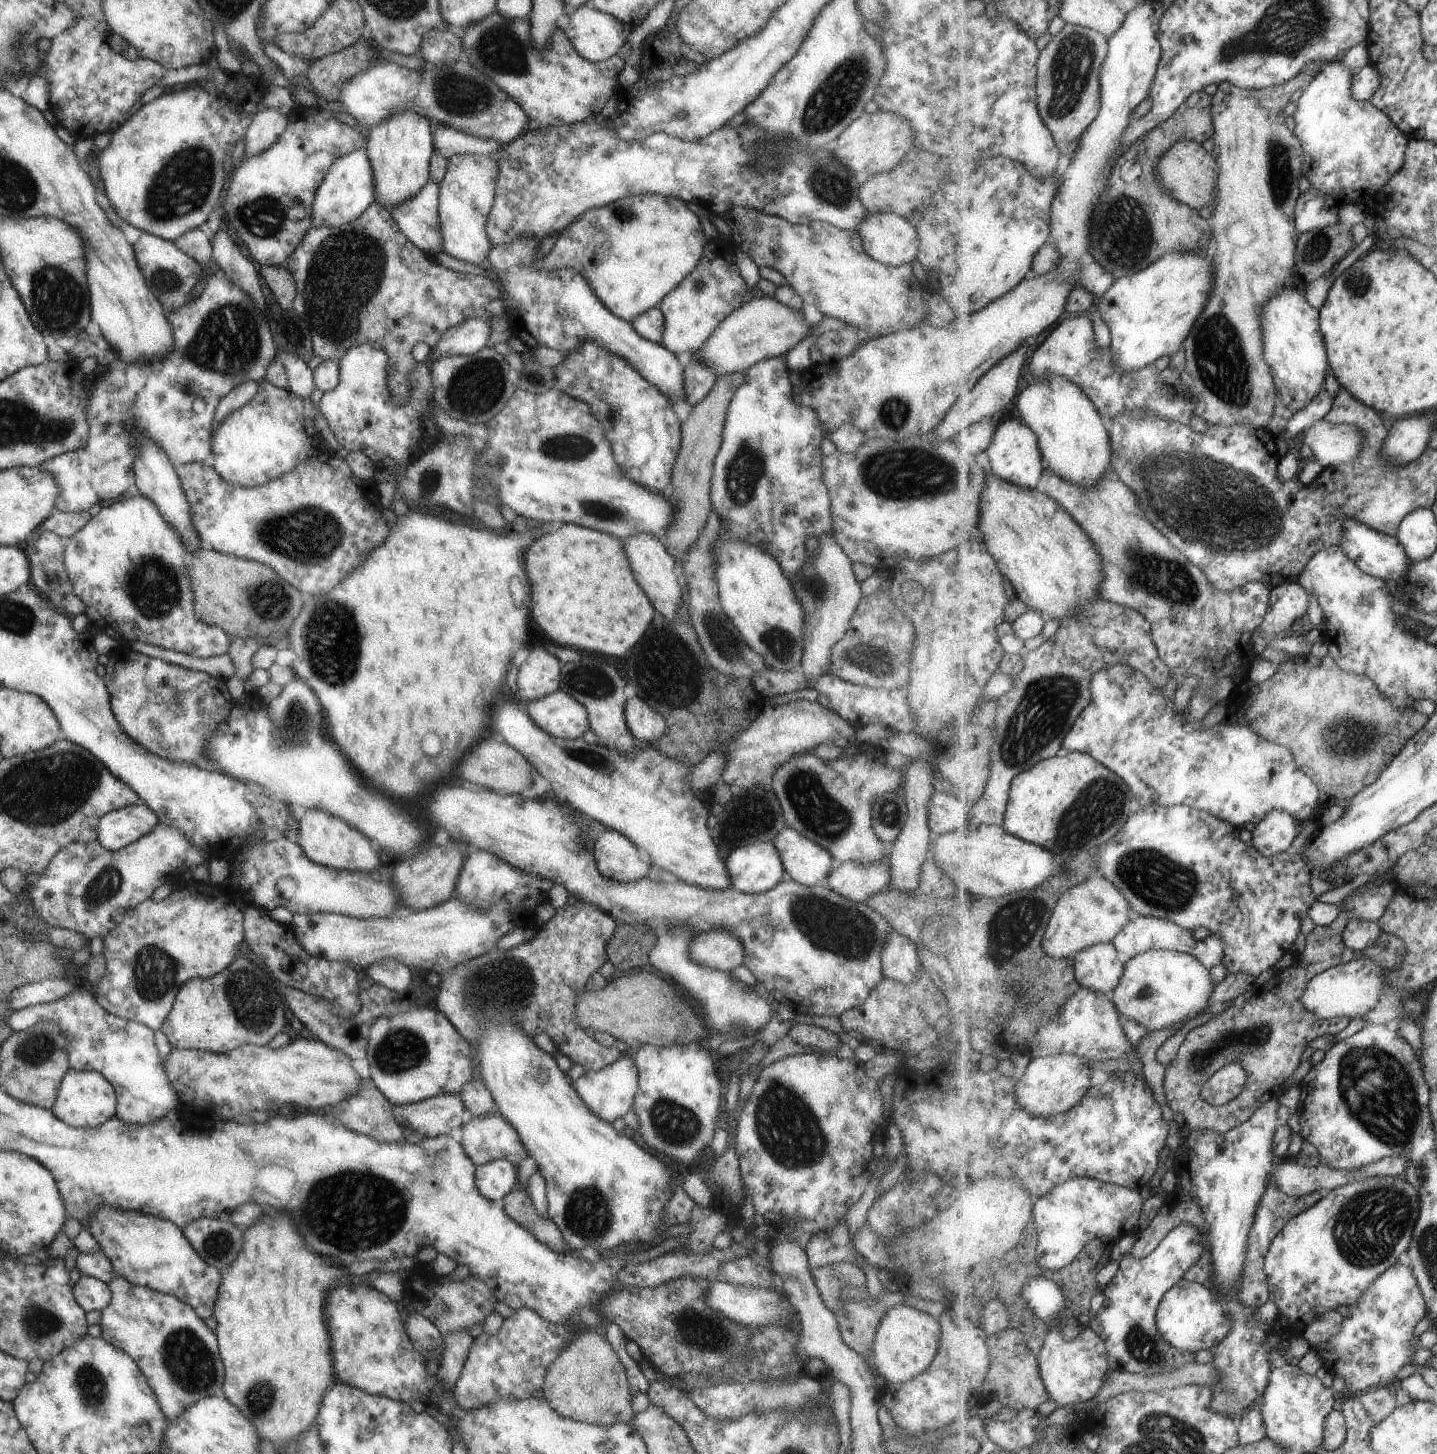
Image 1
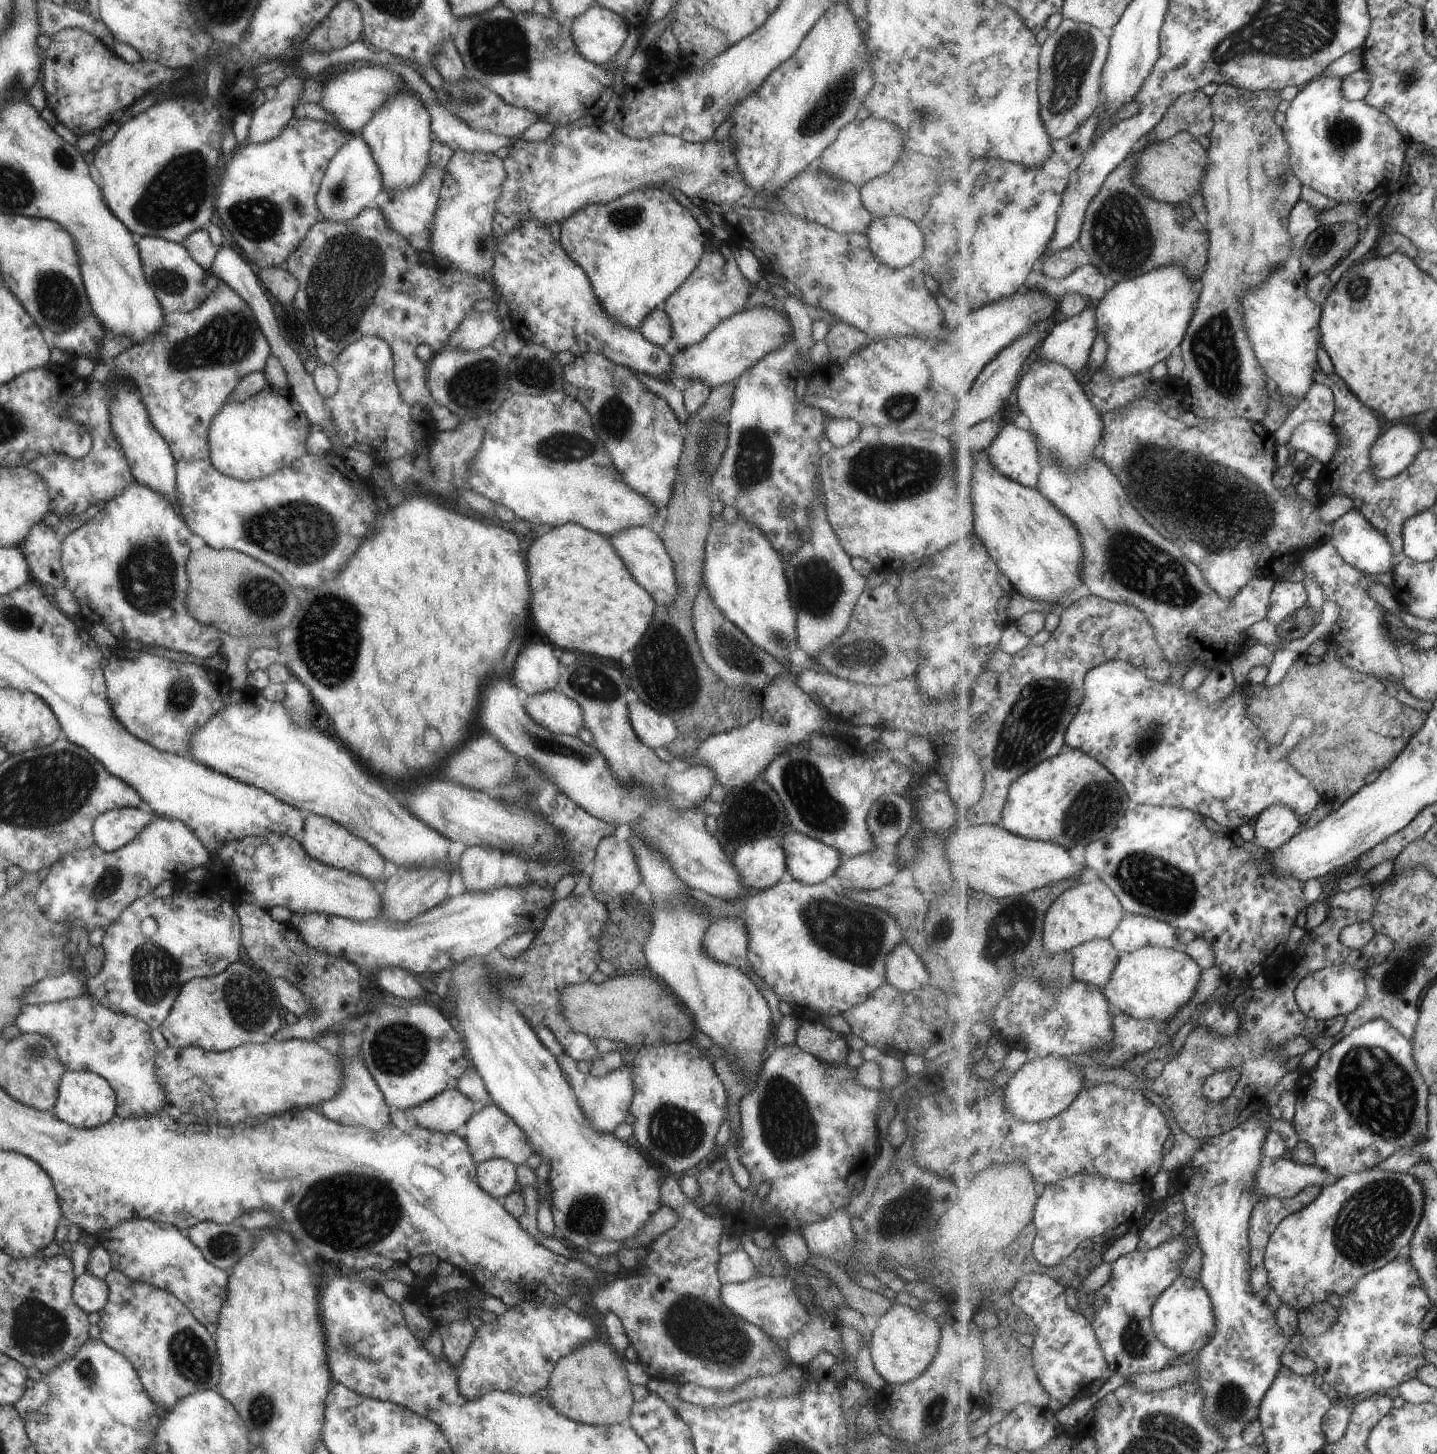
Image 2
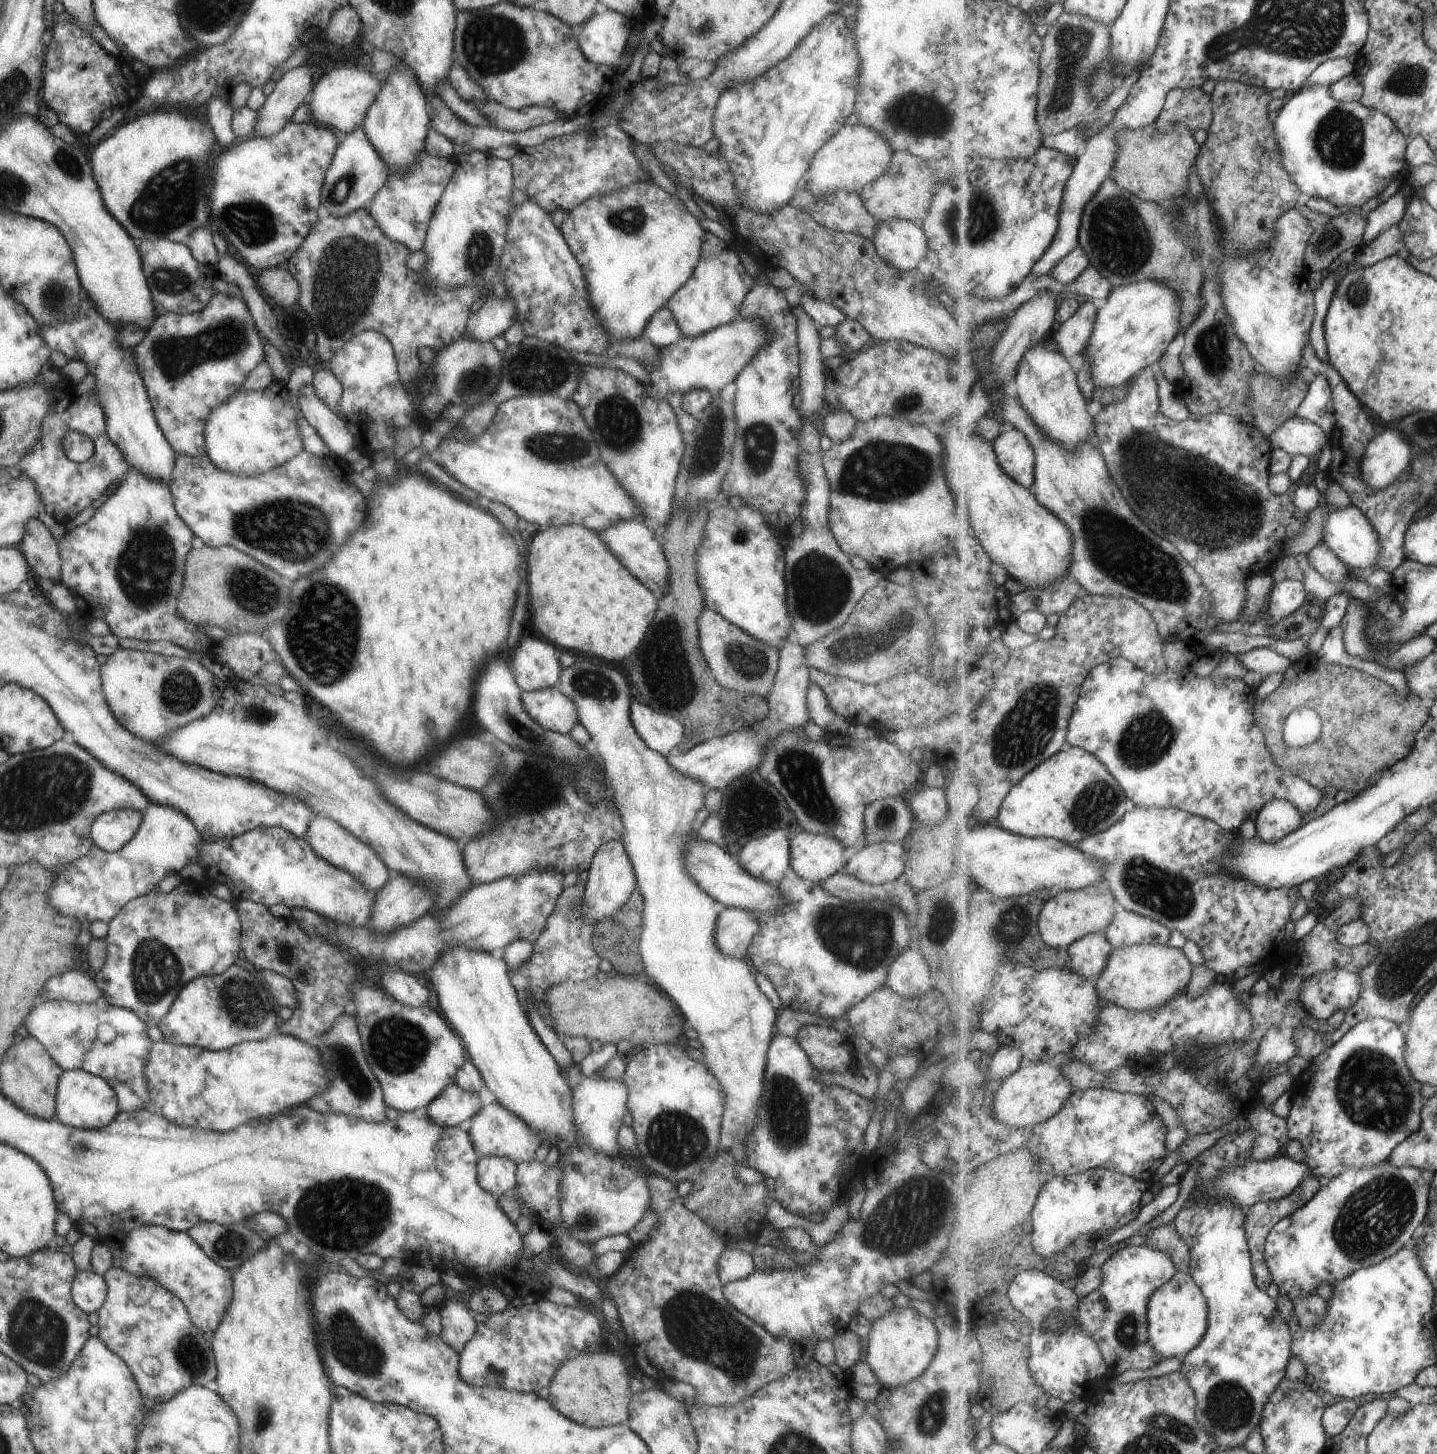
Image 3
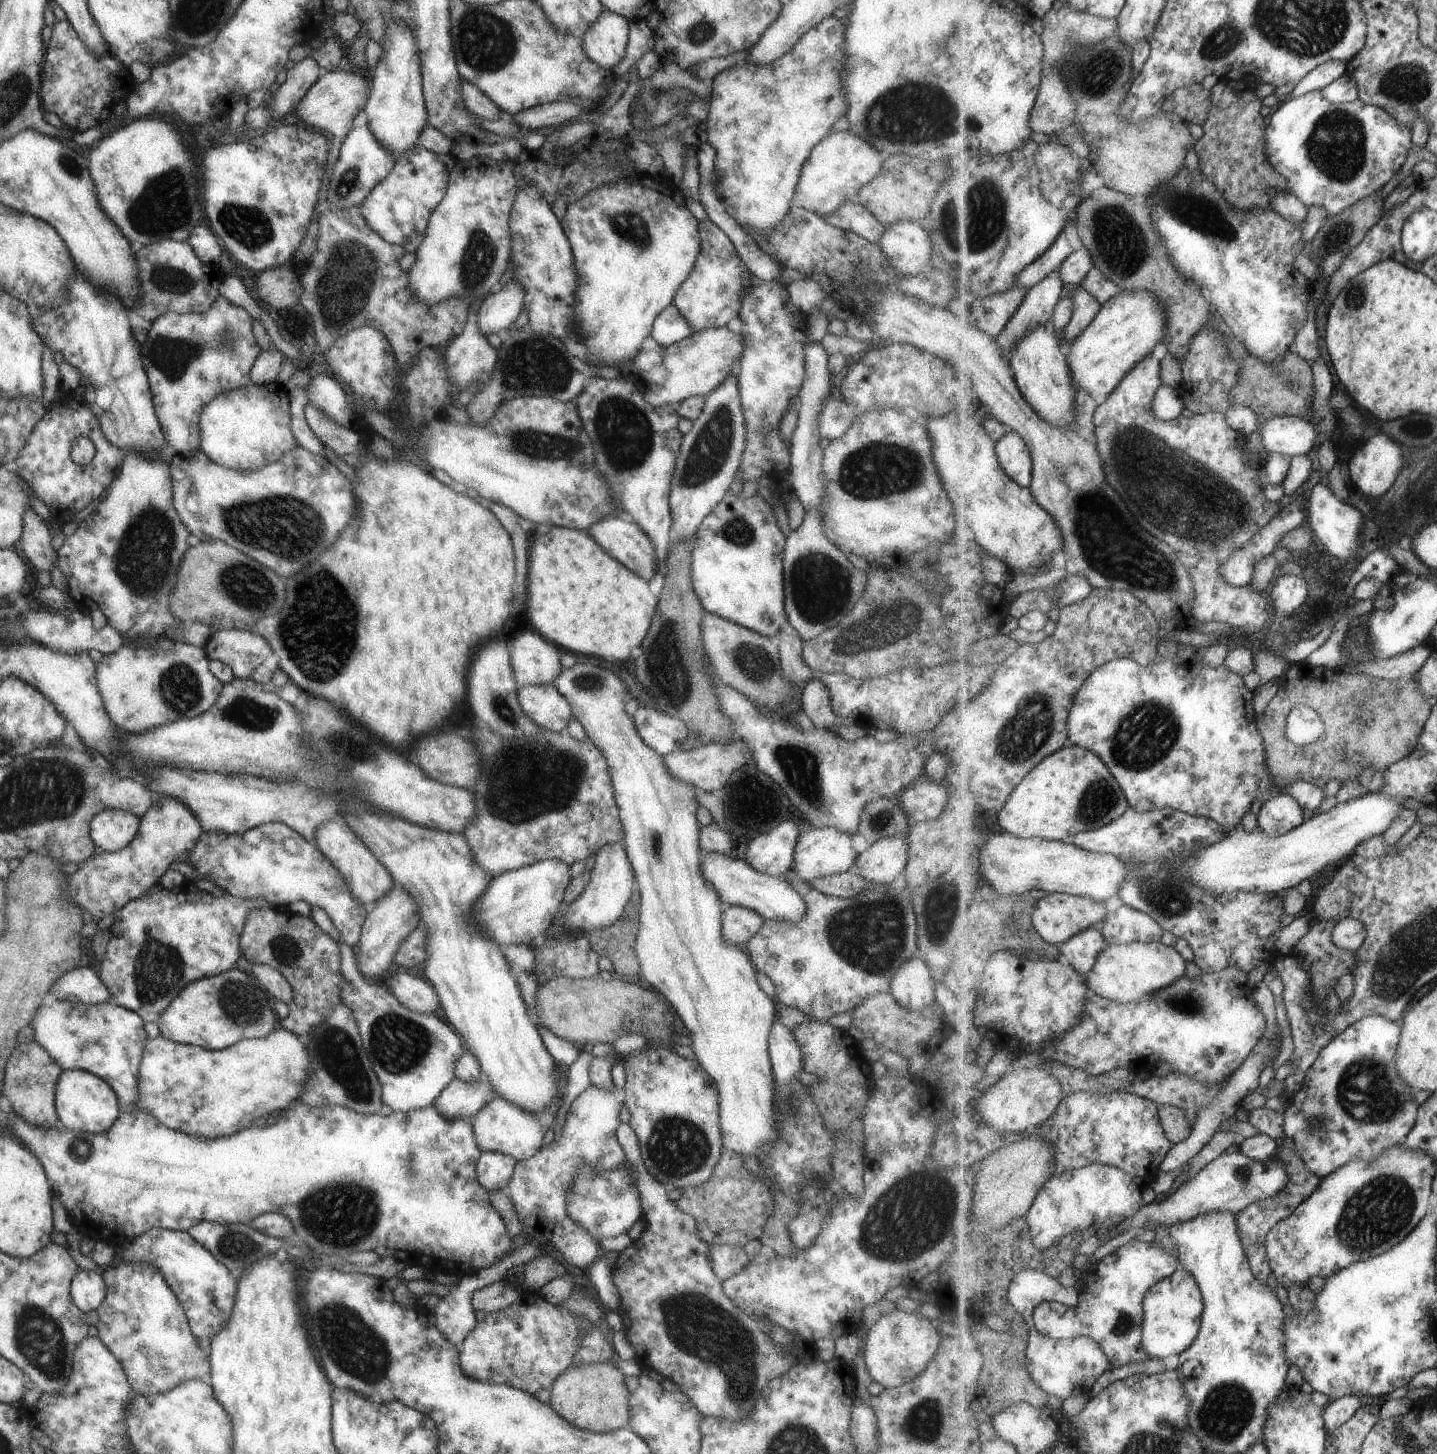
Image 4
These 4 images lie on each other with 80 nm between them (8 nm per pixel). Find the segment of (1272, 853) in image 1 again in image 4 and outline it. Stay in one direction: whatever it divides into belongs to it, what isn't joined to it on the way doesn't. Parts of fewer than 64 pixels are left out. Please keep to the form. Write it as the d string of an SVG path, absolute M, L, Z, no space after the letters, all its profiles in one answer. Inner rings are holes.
M1278 791L1263 802L1257 817L1258 826L1278 838L1302 826L1306 822L1305 816L1305 809L1293 796Z

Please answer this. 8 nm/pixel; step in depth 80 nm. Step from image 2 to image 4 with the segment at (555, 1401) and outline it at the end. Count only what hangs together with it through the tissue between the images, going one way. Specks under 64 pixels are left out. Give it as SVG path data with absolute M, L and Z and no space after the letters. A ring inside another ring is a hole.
M611 1362L575 1364L559 1374L550 1387L549 1407L567 1424L593 1432L613 1432L626 1427L628 1422L629 1392L624 1384L624 1376Z

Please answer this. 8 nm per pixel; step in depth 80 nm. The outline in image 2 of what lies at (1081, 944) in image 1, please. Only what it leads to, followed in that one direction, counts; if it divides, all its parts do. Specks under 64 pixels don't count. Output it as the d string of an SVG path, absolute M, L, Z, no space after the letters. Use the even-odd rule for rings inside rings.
M1103 880L1068 888L1050 906L1044 922L1044 947L1052 953L1071 954L1075 947L1095 939L1110 939L1126 915L1122 900Z

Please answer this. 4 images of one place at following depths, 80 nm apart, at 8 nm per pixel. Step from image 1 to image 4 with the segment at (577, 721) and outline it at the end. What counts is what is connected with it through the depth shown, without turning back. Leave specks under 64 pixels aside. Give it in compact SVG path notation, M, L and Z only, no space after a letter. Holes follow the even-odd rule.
M551 685L518 686L516 700L523 716L546 730L564 731L573 716L567 700Z

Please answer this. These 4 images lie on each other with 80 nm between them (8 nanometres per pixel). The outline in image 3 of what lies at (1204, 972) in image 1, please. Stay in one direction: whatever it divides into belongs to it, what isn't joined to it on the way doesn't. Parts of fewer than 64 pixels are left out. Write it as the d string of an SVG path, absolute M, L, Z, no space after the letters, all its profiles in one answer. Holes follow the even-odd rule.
M1137 944L1114 948L1107 966L1099 974L1095 988L1102 1001L1117 1004L1134 1012L1159 1010L1179 992L1186 992L1195 966L1182 949L1159 944Z

